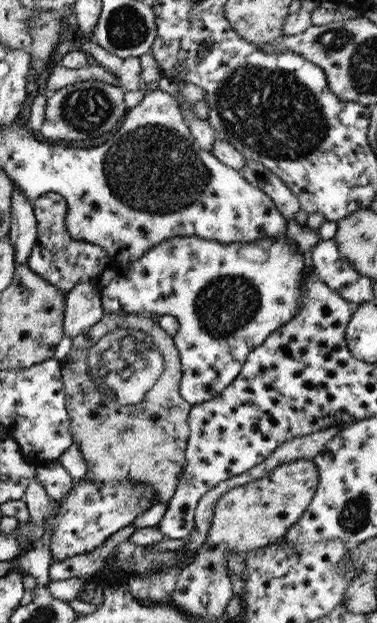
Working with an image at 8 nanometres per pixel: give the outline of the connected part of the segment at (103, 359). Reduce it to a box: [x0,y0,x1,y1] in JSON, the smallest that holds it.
[62,312,191,503]

